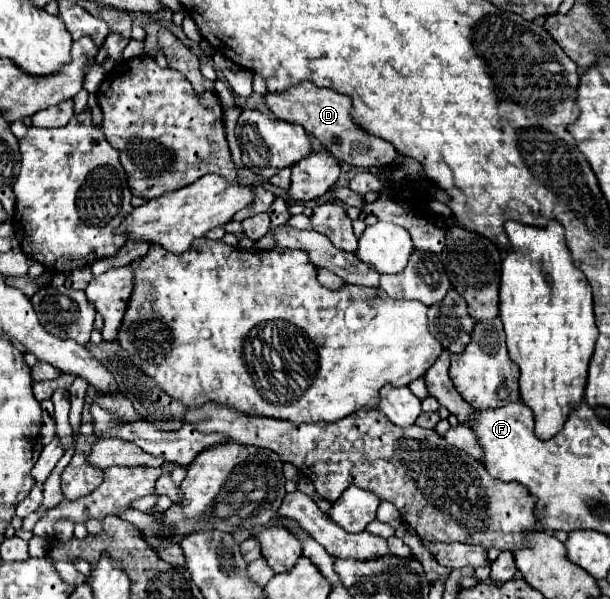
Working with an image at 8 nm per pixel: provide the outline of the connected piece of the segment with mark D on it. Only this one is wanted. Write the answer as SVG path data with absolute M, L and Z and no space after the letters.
M304 81L300 85L288 87L284 93L266 93L266 105L270 111L282 119L302 125L308 133L312 133L334 157L344 163L356 167L386 167L396 159L396 149L390 147L388 141L366 133L354 119L352 119L352 99L348 95L336 93L332 89L316 87L312 81Z

